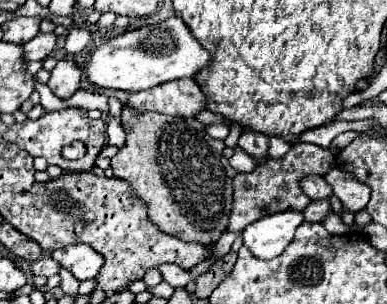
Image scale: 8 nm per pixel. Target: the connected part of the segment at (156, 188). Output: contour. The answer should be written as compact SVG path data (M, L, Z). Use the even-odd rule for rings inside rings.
M123 108L123 124L127 128L127 142L111 158L113 174L121 180L127 180L141 196L141 200L145 200L145 204L149 206L149 218L153 220L153 224L157 224L157 228L161 228L161 232L185 242L203 244L205 248L209 248L207 260L213 258L215 244L229 224L229 212L233 208L233 176L237 174L231 168L229 160L223 156L225 144L211 138L203 130L193 130L185 124L183 118L157 112L147 112L145 116L135 118L129 108Z

